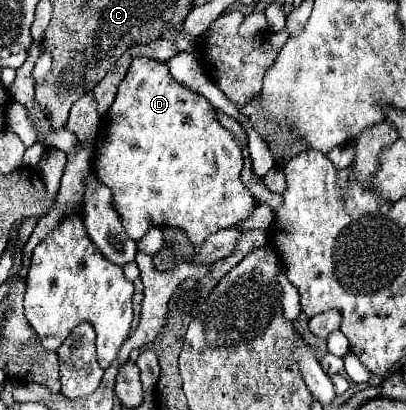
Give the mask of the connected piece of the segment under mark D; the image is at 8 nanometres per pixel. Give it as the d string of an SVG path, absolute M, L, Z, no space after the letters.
M136 57L130 63L112 107L100 119L92 169L112 189L114 207L134 241L140 241L150 225L158 225L184 229L188 239L198 247L210 233L240 223L256 207L256 199L240 179L242 149L234 141L234 135L220 125L210 101L174 81L164 61L148 57Z

